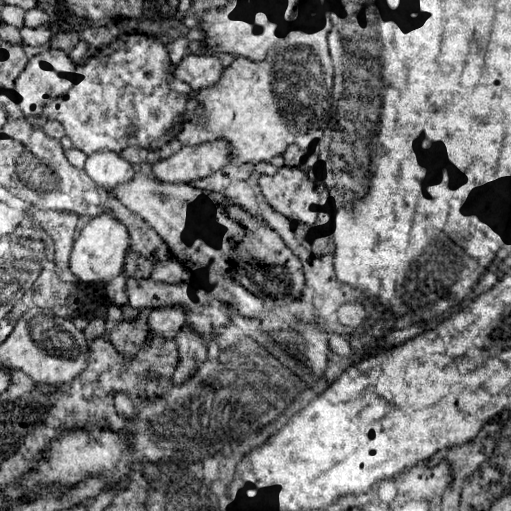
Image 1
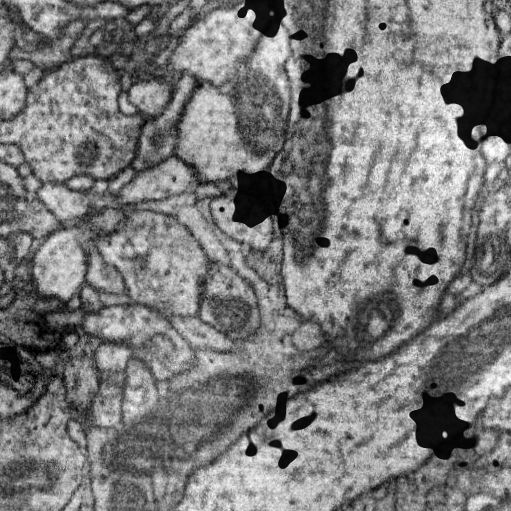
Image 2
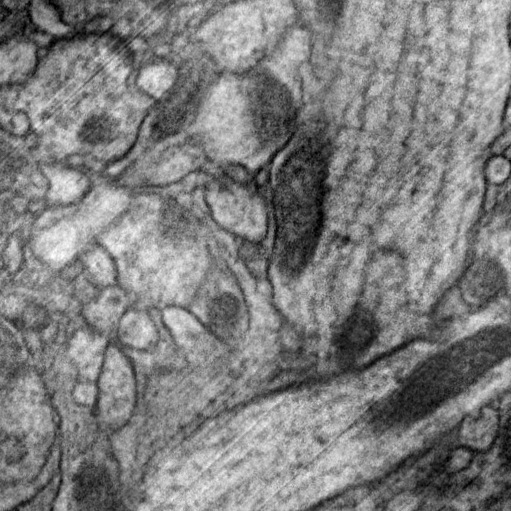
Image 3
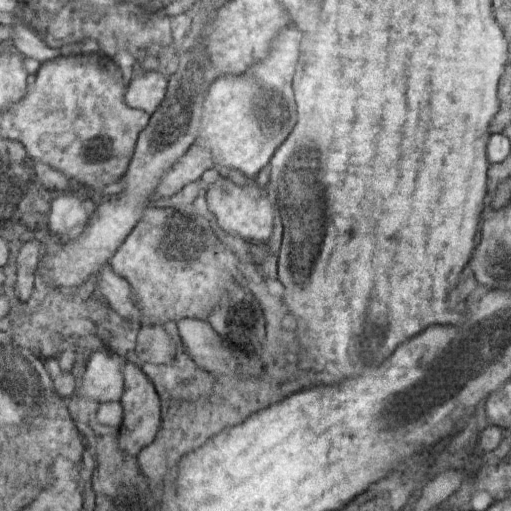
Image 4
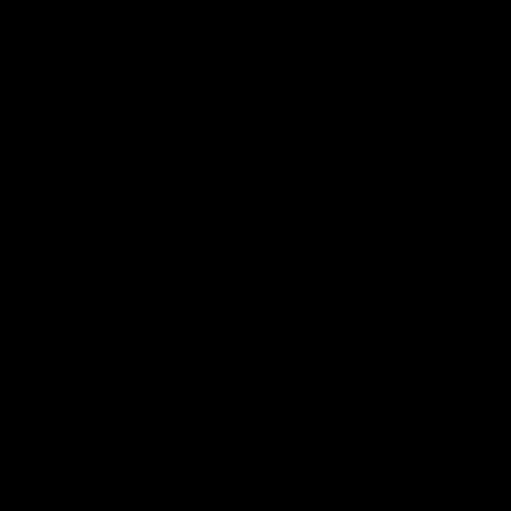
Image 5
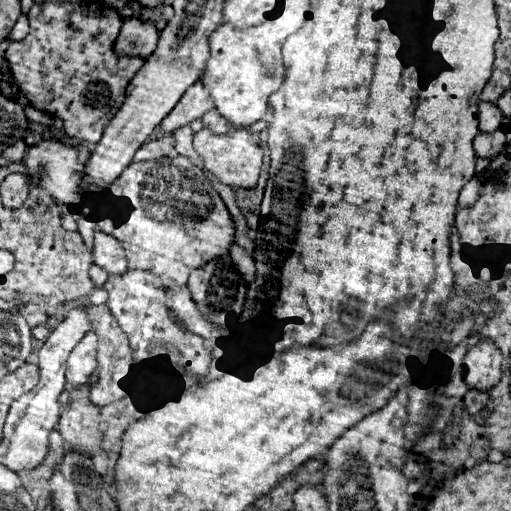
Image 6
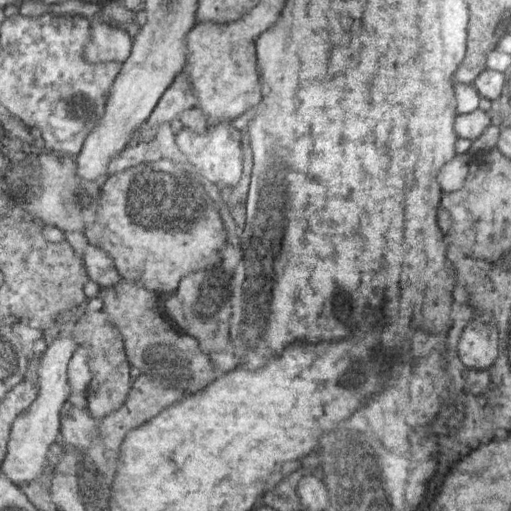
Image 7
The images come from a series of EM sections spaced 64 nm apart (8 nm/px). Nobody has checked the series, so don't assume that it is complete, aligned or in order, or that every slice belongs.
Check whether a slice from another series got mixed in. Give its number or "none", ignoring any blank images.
none

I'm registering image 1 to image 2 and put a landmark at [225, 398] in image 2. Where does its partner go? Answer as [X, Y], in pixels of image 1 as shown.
[274, 371]

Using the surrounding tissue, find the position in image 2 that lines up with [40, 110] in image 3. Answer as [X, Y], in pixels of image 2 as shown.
[35, 137]

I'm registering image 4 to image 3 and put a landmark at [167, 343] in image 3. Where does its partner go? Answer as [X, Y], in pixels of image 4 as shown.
[186, 355]

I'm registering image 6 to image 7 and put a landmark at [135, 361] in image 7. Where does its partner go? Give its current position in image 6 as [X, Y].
[138, 354]

